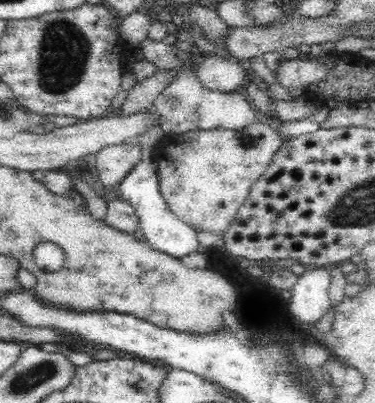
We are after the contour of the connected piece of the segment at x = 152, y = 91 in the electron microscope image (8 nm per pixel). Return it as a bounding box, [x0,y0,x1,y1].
[119,71,176,117]

